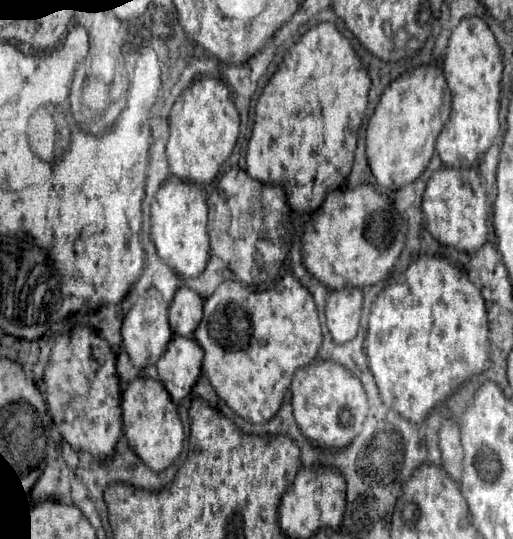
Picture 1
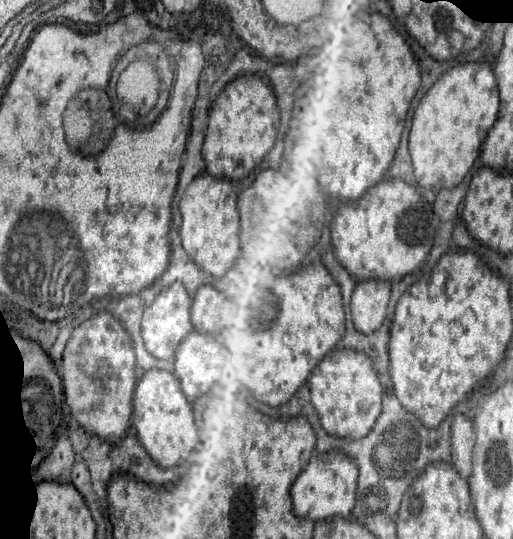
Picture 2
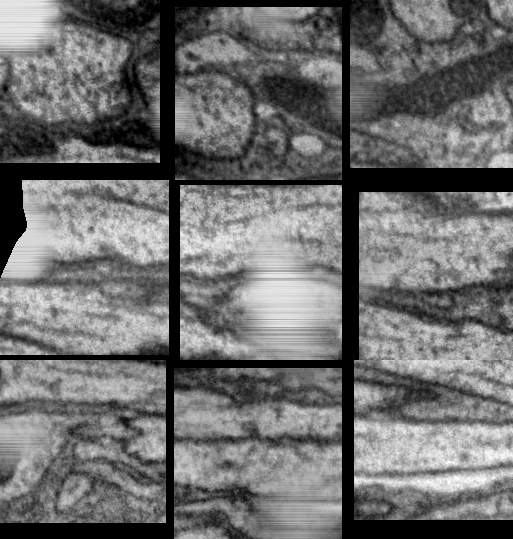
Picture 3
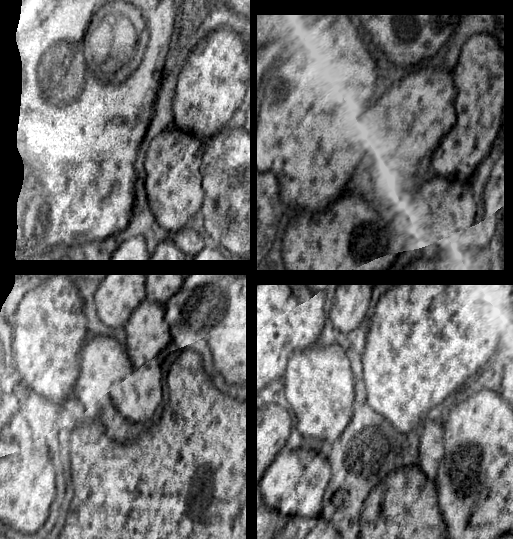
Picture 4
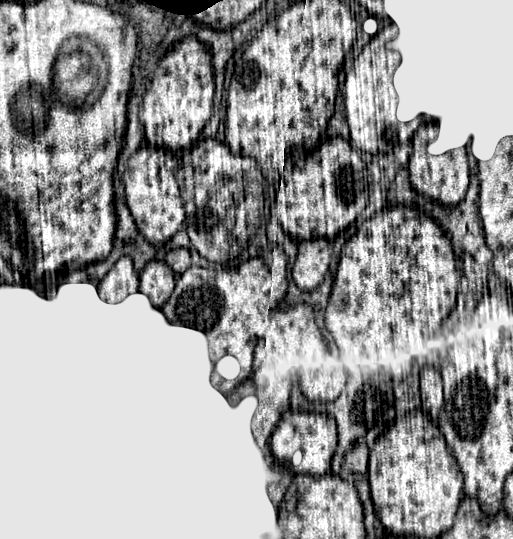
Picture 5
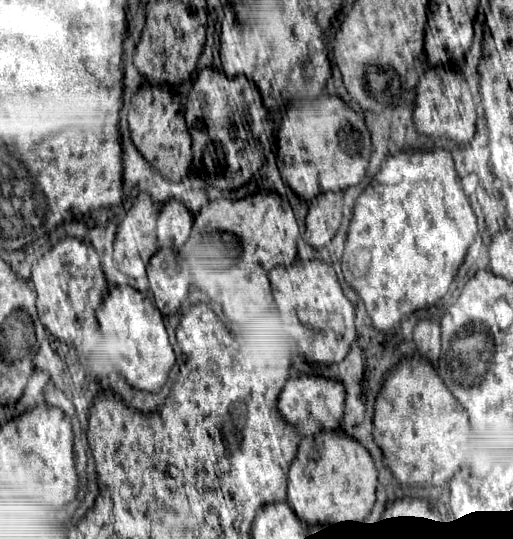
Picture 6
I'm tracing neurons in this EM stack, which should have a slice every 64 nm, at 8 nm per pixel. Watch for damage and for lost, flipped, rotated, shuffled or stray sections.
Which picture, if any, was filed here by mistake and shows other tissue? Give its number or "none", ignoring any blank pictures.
3

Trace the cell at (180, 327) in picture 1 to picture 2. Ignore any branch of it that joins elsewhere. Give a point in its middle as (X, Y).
(211, 308)

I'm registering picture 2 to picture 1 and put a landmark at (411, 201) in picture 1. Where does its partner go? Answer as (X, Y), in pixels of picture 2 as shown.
(449, 200)

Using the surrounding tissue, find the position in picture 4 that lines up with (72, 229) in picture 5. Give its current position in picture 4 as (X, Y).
(89, 200)

